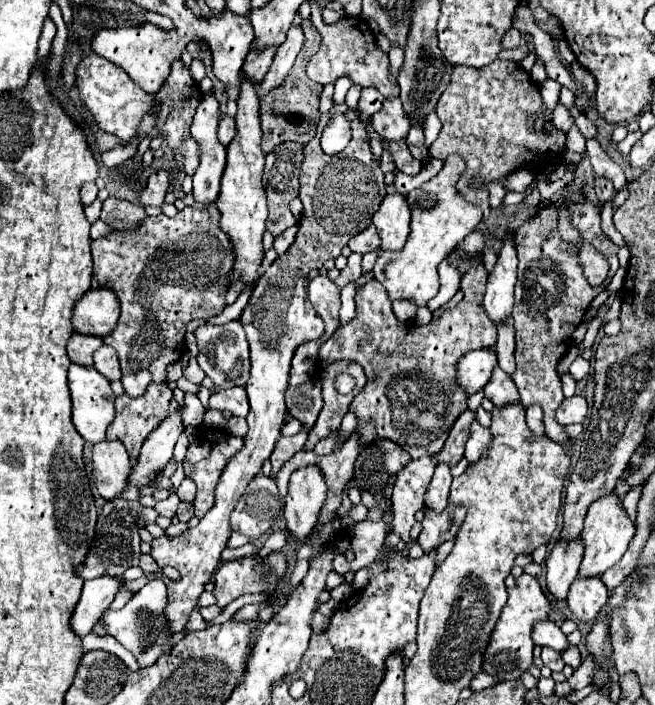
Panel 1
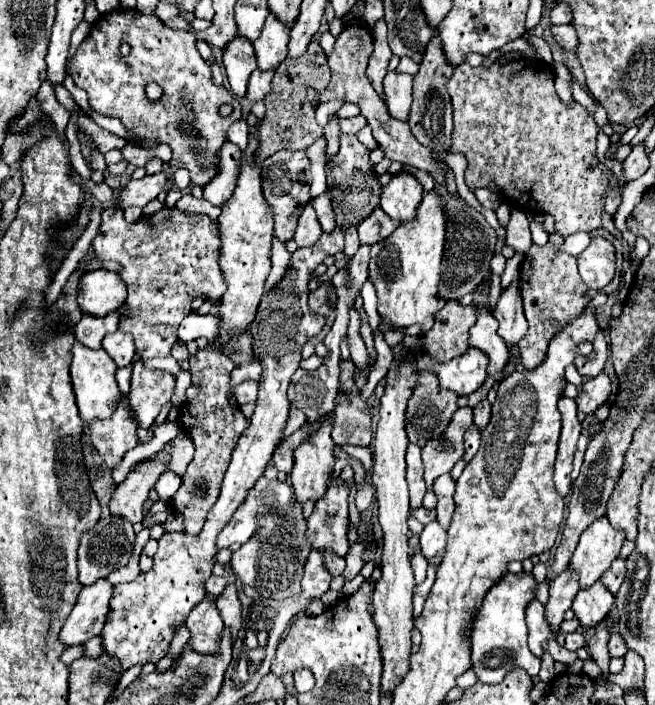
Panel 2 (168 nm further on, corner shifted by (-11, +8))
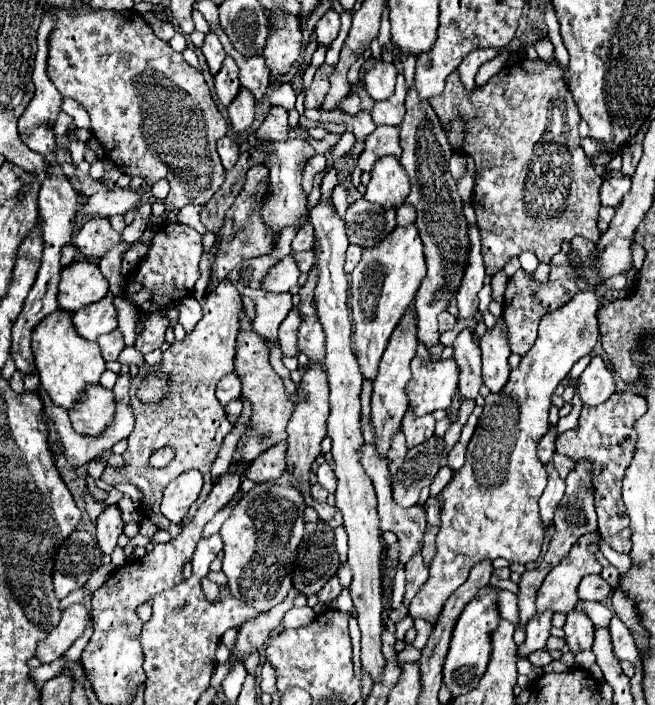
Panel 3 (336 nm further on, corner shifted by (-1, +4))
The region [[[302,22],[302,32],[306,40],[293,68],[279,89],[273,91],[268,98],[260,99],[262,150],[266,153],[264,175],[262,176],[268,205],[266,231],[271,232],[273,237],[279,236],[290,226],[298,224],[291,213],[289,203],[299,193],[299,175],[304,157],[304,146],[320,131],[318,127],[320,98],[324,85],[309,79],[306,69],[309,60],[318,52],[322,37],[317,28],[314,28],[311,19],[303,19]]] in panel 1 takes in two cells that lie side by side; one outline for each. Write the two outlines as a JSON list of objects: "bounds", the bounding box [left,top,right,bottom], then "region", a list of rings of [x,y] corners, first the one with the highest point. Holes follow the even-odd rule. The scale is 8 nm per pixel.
[{"bounds":[260,19,324,152],"region":[[[311,19],[302,21],[302,32],[305,35],[303,48],[294,62],[293,68],[286,76],[284,84],[266,99],[260,99],[260,124],[262,127],[262,150],[271,152],[278,144],[292,141],[306,146],[316,136],[320,119],[320,98],[324,85],[318,84],[308,78],[306,74],[307,64],[312,56],[318,52],[322,37],[317,28],[314,28]]]},{"bounds":[262,141,304,237],"region":[[[287,141],[278,144],[271,152],[266,153],[264,175],[262,176],[265,193],[267,196],[268,217],[266,231],[273,237],[279,236],[290,226],[298,224],[290,210],[289,203],[298,196],[300,182],[299,175],[304,157],[304,146],[297,142]]]}]

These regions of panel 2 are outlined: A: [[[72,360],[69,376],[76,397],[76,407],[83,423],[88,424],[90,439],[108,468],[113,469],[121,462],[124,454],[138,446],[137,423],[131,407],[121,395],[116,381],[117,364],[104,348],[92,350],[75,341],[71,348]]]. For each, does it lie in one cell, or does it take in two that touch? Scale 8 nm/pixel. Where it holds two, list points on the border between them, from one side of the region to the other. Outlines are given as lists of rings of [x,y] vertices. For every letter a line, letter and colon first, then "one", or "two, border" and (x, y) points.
A: two, border (121, 395), (115, 403), (113, 412), (108, 417), (94, 419), (87, 423)

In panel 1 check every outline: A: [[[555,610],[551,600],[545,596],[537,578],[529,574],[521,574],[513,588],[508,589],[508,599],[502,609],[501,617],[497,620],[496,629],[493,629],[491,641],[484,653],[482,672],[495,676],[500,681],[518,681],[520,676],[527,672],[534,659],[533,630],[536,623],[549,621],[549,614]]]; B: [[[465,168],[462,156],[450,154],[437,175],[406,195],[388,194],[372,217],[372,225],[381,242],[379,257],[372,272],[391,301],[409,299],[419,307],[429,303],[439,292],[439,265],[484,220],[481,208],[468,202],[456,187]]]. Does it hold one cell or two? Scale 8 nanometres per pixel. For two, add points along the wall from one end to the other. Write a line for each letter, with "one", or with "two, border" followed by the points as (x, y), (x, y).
A: one
B: two, border (406, 195), (405, 200), (410, 212), (409, 232), (406, 242), (397, 251), (380, 249)

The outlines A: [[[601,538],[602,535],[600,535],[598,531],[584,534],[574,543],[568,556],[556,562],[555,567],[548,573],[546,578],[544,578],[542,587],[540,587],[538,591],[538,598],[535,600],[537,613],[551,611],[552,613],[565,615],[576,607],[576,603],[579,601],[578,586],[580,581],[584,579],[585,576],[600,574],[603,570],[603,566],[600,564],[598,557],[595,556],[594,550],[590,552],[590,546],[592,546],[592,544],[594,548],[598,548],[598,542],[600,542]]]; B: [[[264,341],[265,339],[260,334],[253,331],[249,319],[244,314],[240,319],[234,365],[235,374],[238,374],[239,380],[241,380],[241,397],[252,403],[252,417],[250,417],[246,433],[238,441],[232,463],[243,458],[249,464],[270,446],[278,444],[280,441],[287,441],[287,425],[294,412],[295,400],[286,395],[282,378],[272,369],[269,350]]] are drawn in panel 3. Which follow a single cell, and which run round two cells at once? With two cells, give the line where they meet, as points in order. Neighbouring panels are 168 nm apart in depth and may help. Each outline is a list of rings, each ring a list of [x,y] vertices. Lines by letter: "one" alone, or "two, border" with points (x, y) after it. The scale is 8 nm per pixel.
A: one
B: one

